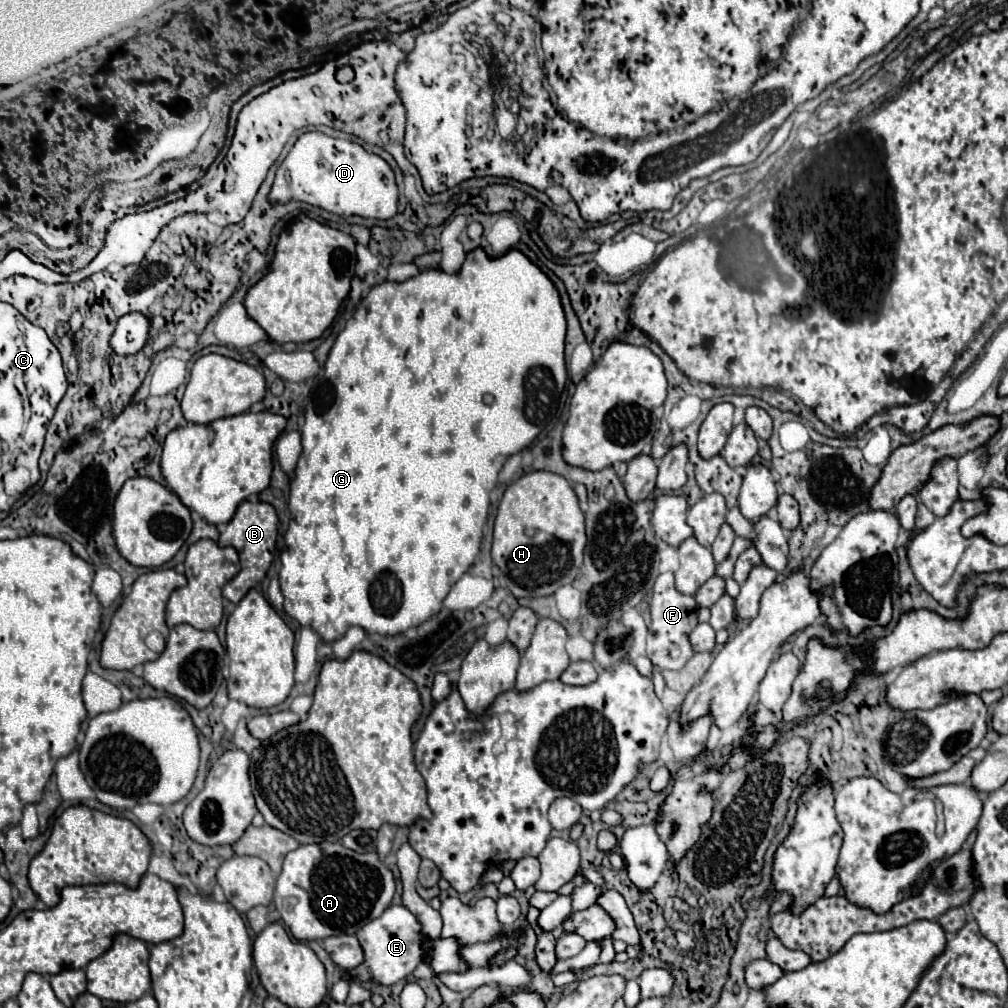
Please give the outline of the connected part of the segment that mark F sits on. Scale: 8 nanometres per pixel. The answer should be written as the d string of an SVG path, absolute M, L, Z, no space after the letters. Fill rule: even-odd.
M664 572L664 574L658 576L658 580L654 584L650 612L652 612L652 624L648 628L648 646L646 646L648 658L660 670L664 670L664 668L682 670L686 666L686 662L692 658L692 654L694 654L692 646L688 642L688 636L694 630L694 626L698 624L696 600L692 596L680 594L676 590L676 586L674 586L674 574Z

